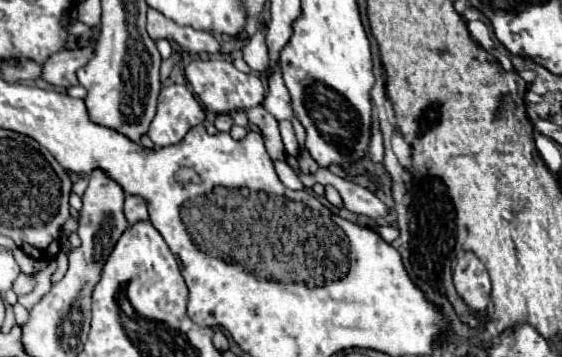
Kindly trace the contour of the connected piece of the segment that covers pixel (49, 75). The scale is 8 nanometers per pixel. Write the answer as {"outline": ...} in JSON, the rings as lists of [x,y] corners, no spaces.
{"outline":[[[76,21],[70,31],[74,35],[80,37],[78,41],[78,49],[76,51],[58,51],[54,55],[50,55],[44,65],[42,65],[42,79],[58,85],[58,87],[70,87],[70,85],[78,85],[76,79],[76,71],[86,65],[86,61],[92,57],[94,53],[94,45],[90,43],[90,27]]]}

